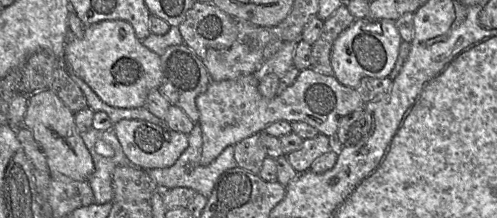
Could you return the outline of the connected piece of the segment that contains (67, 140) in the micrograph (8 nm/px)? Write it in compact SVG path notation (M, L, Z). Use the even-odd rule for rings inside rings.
M44 89L28 96L27 110L22 123L43 149L51 178L64 182L71 179L88 181L94 171L91 154L76 128L74 114L50 89Z

